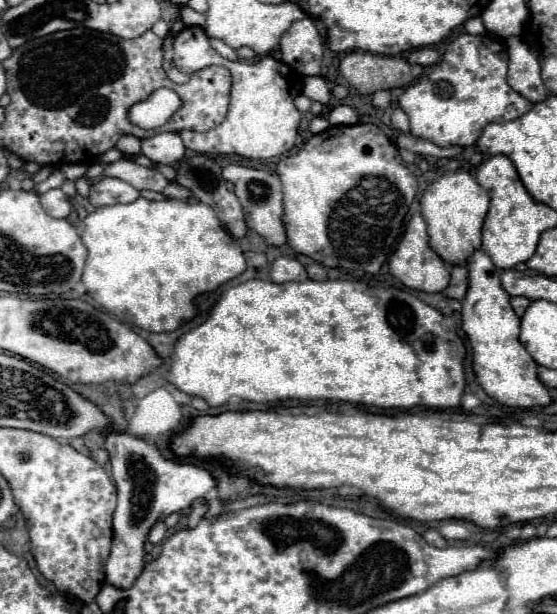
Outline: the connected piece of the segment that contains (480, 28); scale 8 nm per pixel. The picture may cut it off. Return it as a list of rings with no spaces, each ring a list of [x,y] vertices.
[[[473,17],[464,23],[465,31],[472,35],[485,35],[486,29],[480,17]]]

